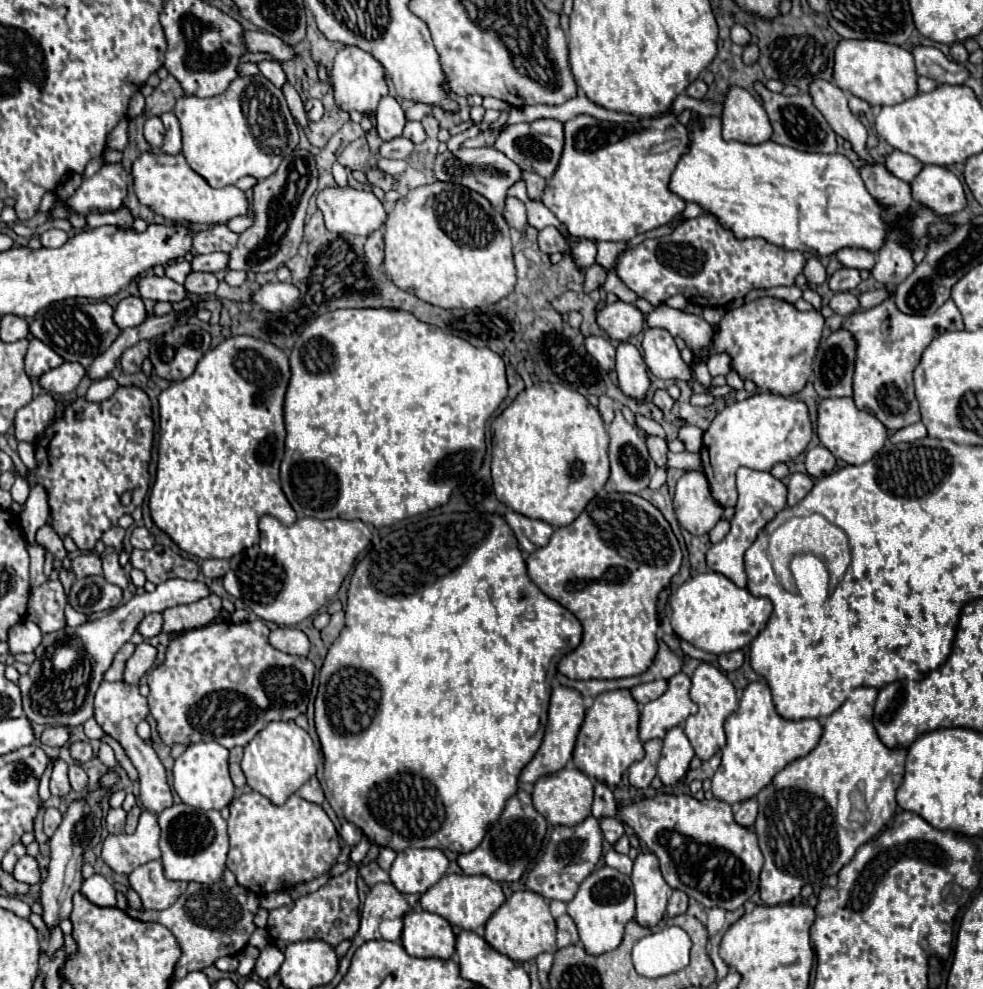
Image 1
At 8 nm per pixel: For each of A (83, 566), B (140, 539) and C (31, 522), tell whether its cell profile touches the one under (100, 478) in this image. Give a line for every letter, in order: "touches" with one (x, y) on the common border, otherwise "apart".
A: touches (85, 551)
B: apart
C: touches (46, 497)

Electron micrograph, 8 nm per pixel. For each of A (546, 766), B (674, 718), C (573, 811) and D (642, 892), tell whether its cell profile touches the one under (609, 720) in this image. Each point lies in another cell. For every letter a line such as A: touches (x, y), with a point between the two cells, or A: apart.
A: touches (577, 735)
B: touches (638, 725)
C: touches (582, 772)
D: apart

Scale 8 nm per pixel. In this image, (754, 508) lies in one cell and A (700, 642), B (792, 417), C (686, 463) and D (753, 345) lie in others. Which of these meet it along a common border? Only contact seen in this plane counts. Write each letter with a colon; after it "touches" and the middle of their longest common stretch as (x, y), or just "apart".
A: touches (727, 578)
B: touches (736, 482)
C: apart
D: apart

